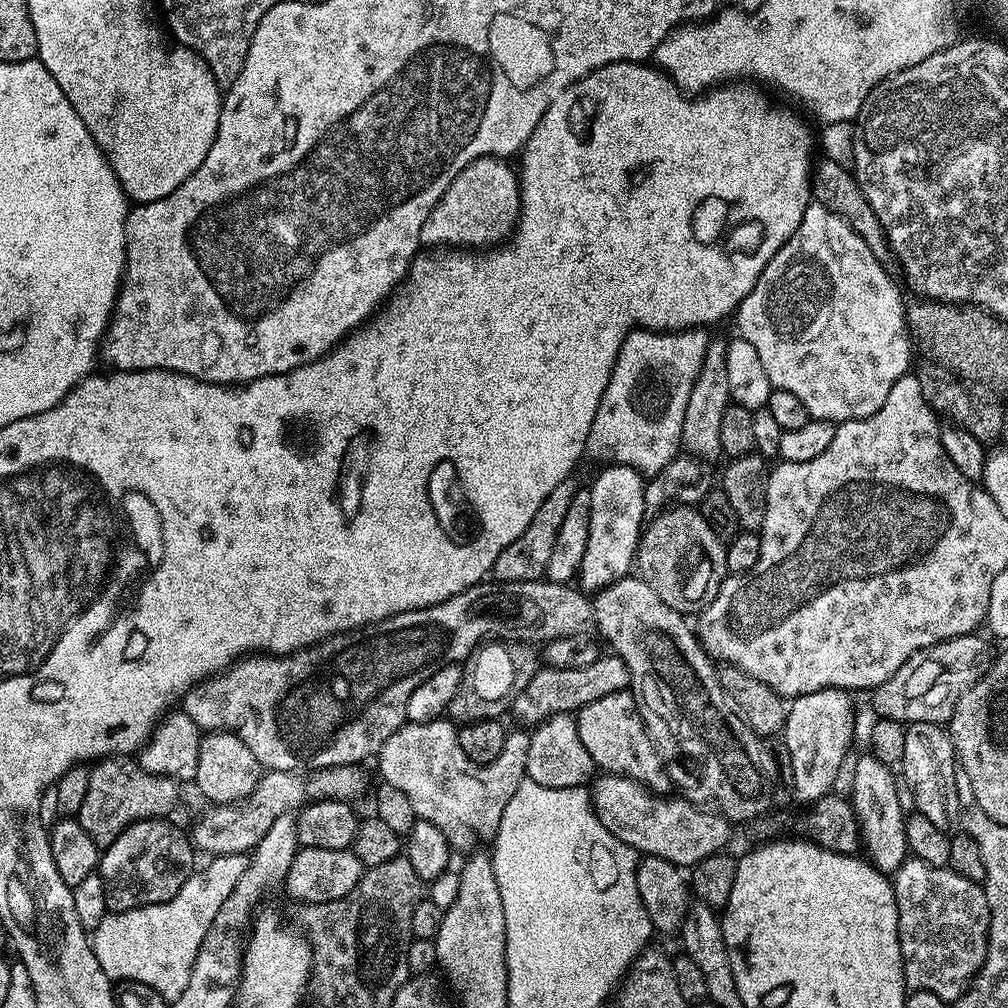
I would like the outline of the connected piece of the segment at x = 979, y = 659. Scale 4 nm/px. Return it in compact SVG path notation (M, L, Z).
M980 634L955 636L931 644L929 648L914 653L900 669L890 674L890 678L886 678L886 682L871 689L872 708L877 712L875 715L885 720L896 720L903 725L918 722L947 725L960 696L974 681L980 679L982 669L989 660L988 644Z

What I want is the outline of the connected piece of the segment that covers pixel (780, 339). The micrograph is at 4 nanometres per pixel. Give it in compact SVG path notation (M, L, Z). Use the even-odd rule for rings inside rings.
M812 202L809 203L808 209L802 214L802 222L798 230L780 249L774 258L762 270L754 290L746 294L739 308L734 313L734 321L740 327L739 335L754 350L758 350L758 358L762 366L766 369L766 378L770 378L773 388L790 390L790 394L795 394L808 411L809 417L814 420L828 420L834 425L845 424L848 420L861 420L870 414L874 414L886 402L890 389L894 387L894 382L902 378L909 371L908 363L912 360L913 341L910 339L908 330L908 321L906 319L906 300L900 297L900 292L896 289L894 281L888 277L888 272L884 269L885 265L874 254L870 254L870 246L856 233L849 224L844 221L838 214L826 210L826 206Z

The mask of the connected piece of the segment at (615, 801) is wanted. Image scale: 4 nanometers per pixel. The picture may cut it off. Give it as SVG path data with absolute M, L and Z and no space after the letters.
M597 775L591 781L590 793L593 810L602 822L602 826L606 826L606 830L610 830L610 834L614 834L614 838L626 842L626 846L630 846L637 854L657 856L677 866L691 866L702 862L702 858L721 851L725 847L724 843L728 840L730 822L719 812L715 810L697 810L692 806L675 808L674 805L667 804L664 801L665 797L663 795L653 794L649 788L625 776Z

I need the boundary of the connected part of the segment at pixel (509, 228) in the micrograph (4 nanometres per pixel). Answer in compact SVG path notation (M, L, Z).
M483 156L459 171L420 231L421 245L430 248L489 248L511 237L520 217L520 181L505 159Z

